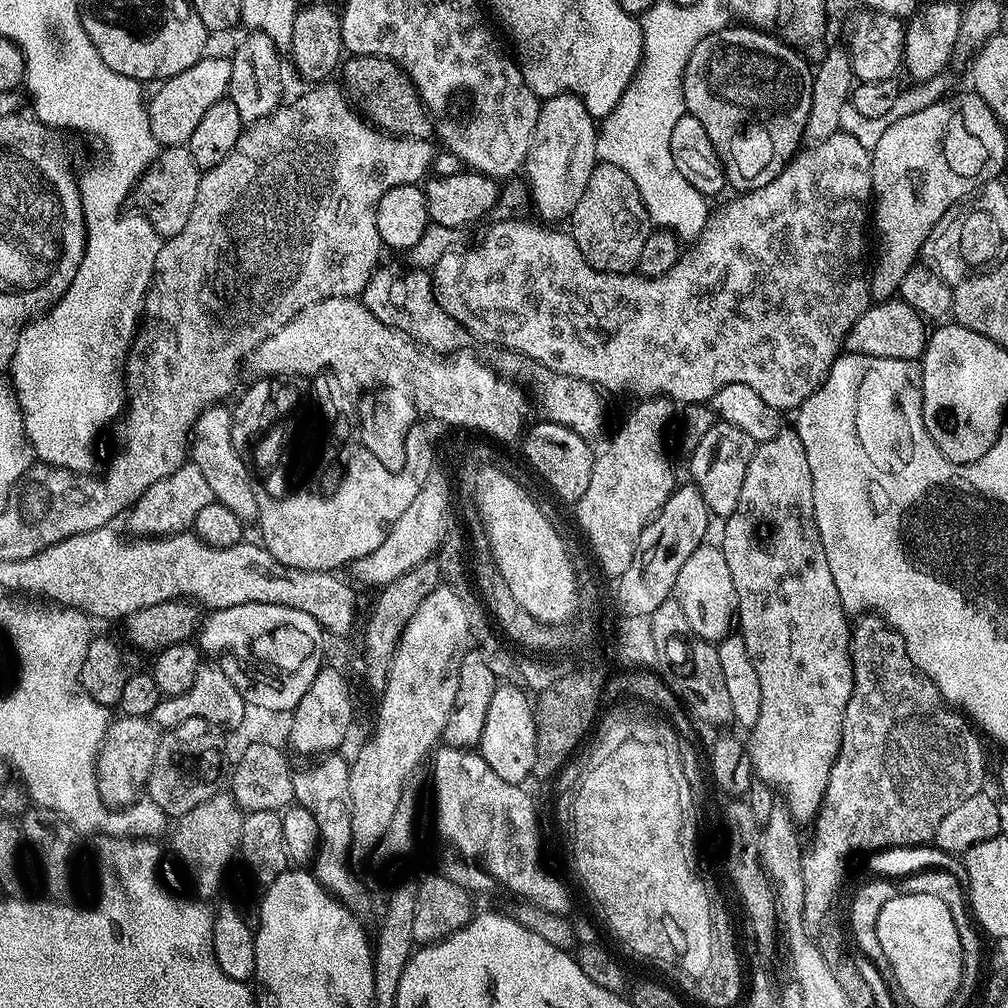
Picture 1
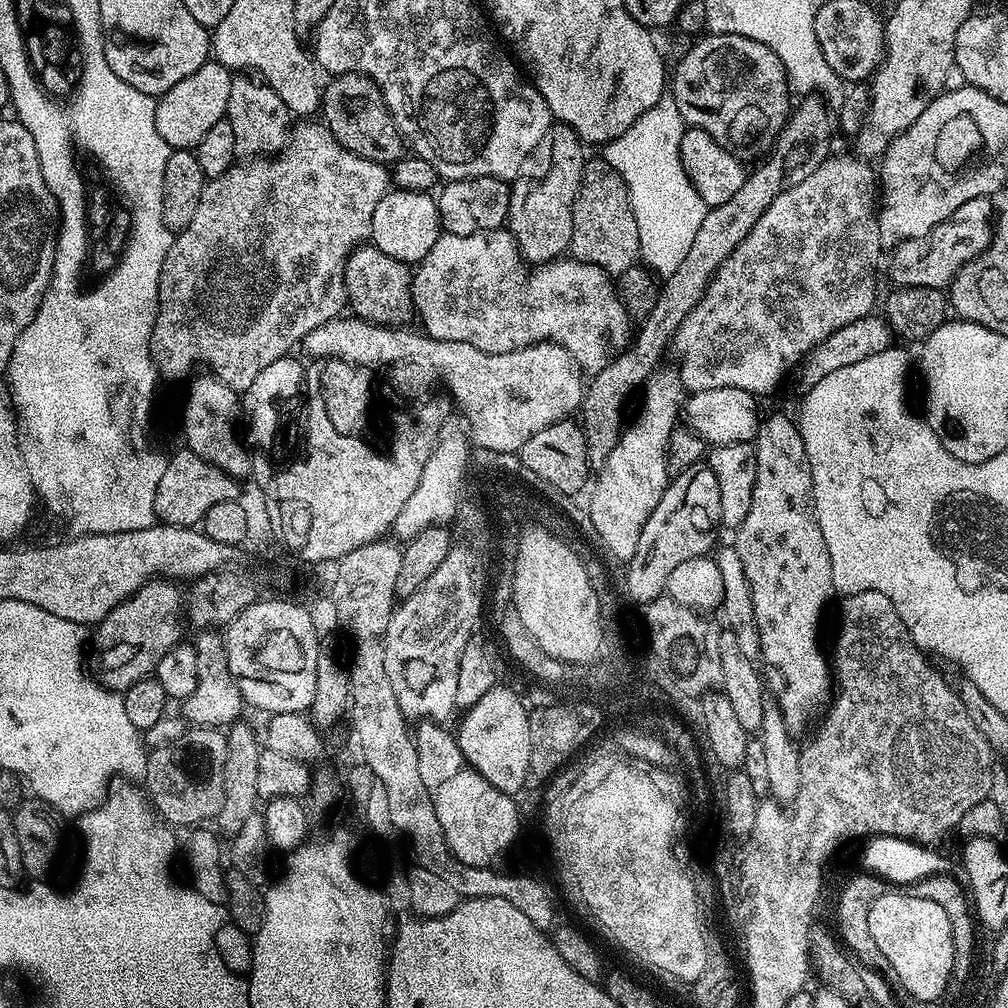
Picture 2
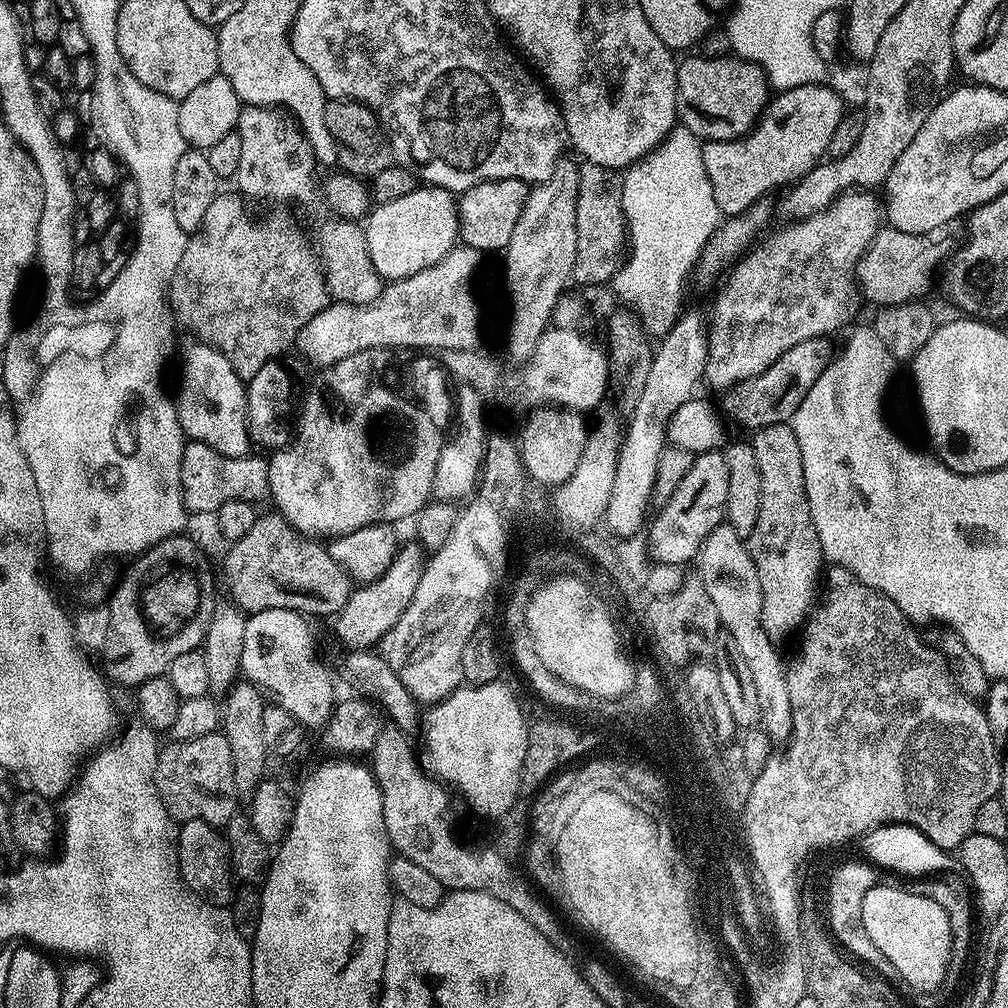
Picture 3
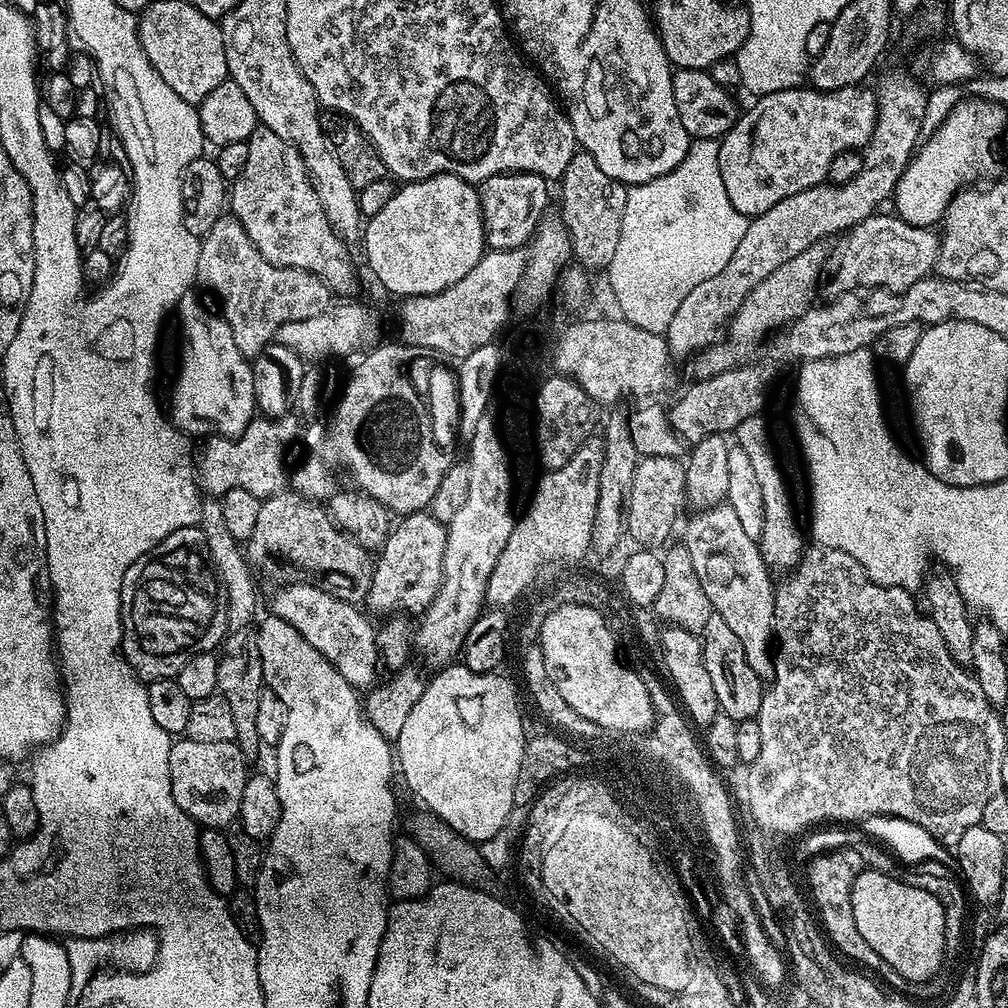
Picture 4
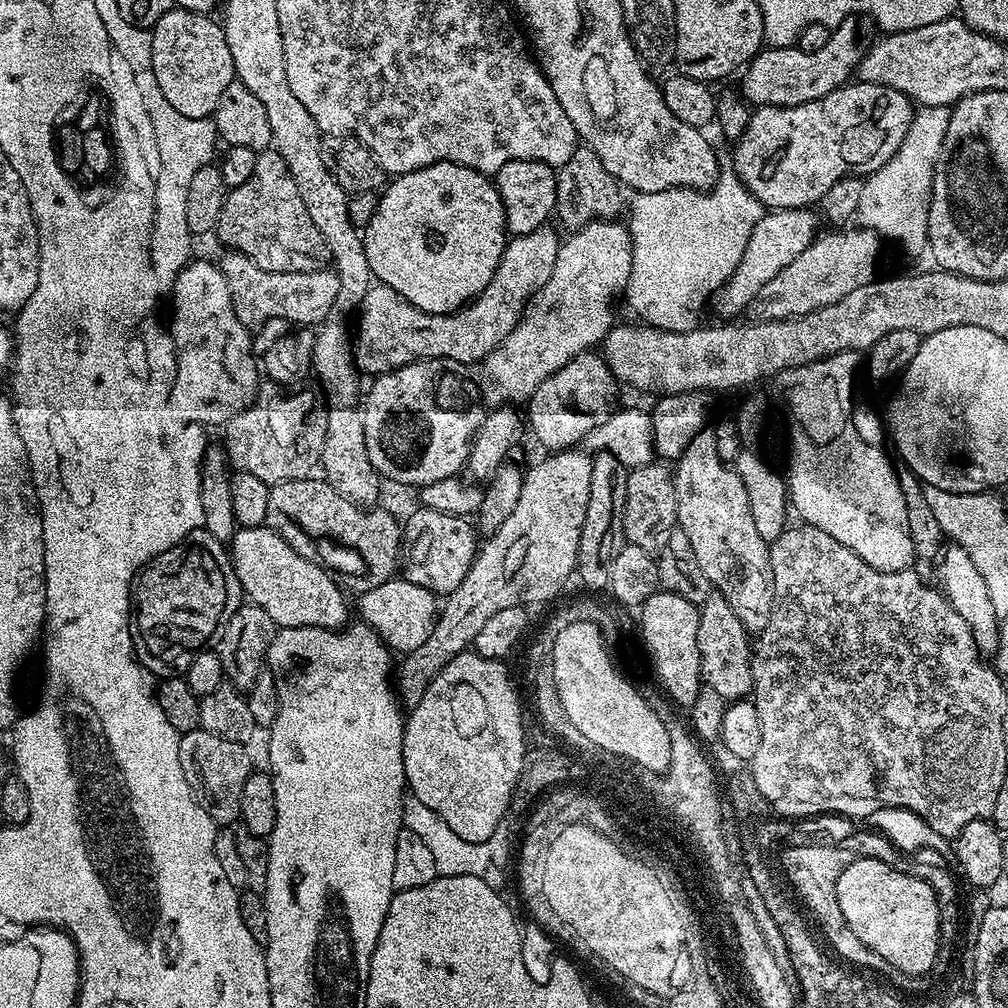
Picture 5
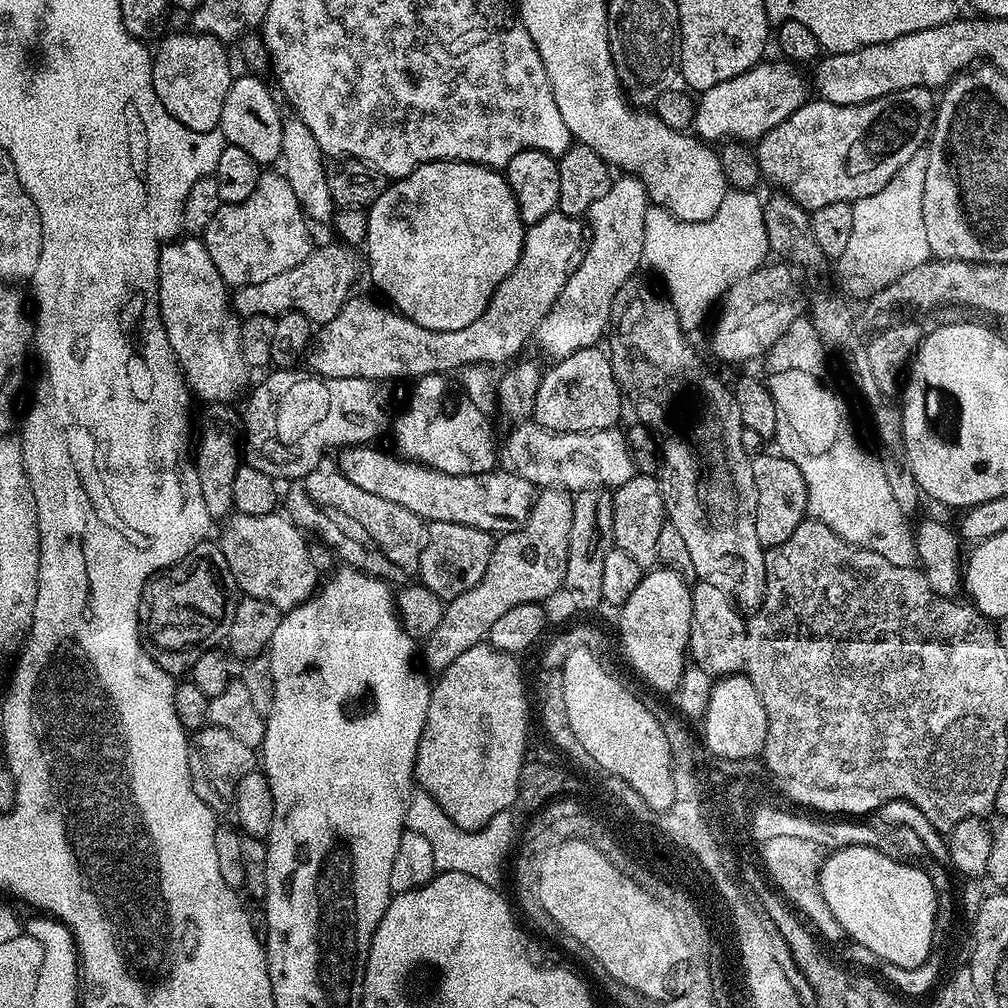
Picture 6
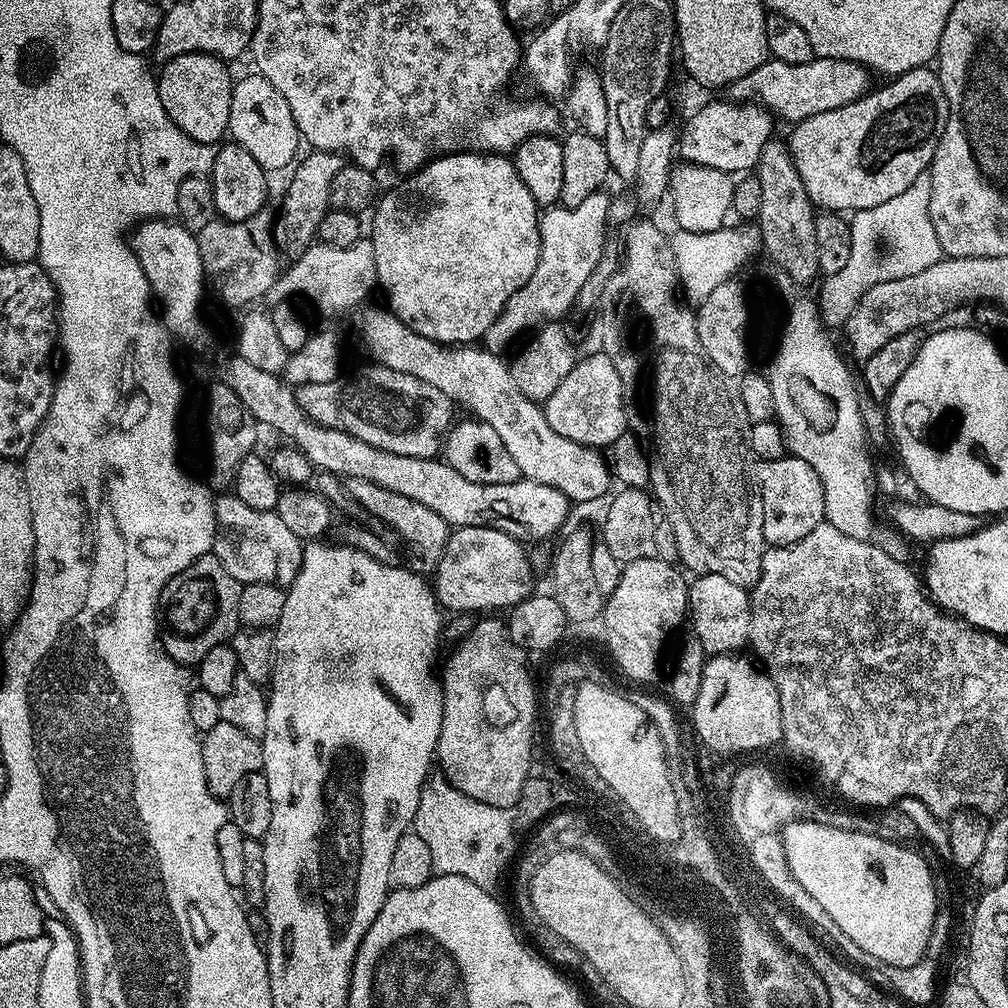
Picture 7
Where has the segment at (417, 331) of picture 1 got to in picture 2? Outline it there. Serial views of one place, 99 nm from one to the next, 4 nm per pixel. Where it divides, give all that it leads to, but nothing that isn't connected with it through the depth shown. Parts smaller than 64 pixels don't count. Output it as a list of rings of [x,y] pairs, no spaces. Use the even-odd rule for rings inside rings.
[[[365,242],[360,245],[359,248],[354,249],[352,253],[348,256],[348,261],[346,262],[346,270],[344,271],[344,281],[346,282],[346,288],[348,290],[348,302],[347,307],[351,310],[357,317],[363,320],[368,320],[371,324],[380,324],[387,326],[404,326],[409,322],[408,319],[413,319],[414,309],[412,307],[412,277],[414,275],[413,269],[407,264],[403,264],[401,260],[395,260],[390,258],[390,254],[382,254],[382,250],[378,250],[376,245],[371,242]]]

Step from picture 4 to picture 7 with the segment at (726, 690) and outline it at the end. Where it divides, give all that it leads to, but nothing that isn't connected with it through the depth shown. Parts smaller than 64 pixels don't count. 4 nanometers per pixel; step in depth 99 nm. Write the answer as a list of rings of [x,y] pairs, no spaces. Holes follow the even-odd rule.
[[[722,574],[697,575],[688,586],[688,611],[691,631],[702,642],[709,657],[736,654],[752,638],[752,597],[749,589],[730,582]]]

